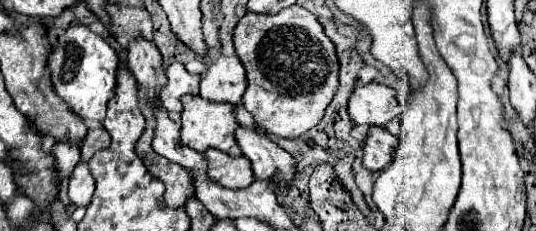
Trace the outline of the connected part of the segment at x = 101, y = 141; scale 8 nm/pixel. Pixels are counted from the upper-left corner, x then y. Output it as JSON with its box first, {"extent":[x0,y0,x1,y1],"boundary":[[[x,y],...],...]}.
{"extent":[82,126,110,162],"boundary":[[[92,126],[86,134],[86,140],[82,142],[82,162],[92,158],[96,152],[104,150],[110,146],[110,134],[102,126]]]}

